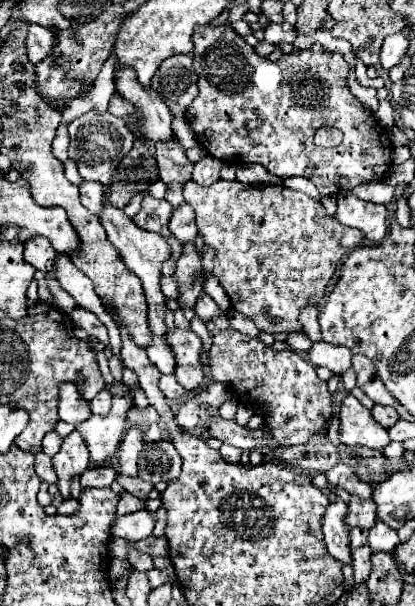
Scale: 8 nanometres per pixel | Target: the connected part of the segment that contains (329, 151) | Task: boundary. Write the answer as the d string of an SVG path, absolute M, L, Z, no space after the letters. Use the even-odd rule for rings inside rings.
M199 26L195 28L193 44L195 72L199 76L199 96L187 108L185 118L189 120L197 142L211 156L233 164L261 164L283 180L291 176L305 176L317 188L339 186L341 190L351 190L365 182L383 180L391 168L393 144L387 130L379 126L375 116L365 110L363 104L349 92L349 66L341 54L329 52L315 44L307 50L293 50L283 54L275 64L257 56L253 46L249 46L229 26ZM319 126L337 126L343 132L343 142L337 148L317 148L313 144L313 134Z

